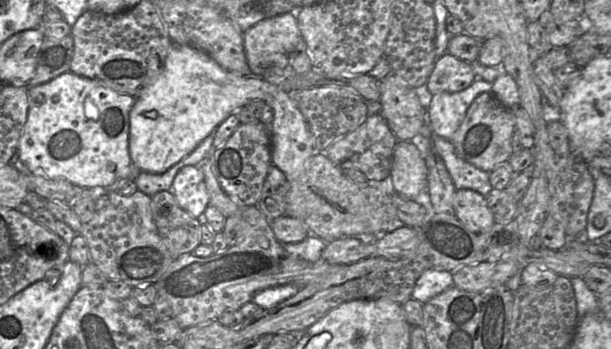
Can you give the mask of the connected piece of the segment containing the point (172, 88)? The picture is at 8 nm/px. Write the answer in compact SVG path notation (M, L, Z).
M172 44L164 67L157 79L145 87L136 97L129 112L129 154L131 162L142 172L164 173L189 155L211 132L217 129L232 113L247 106L253 100L263 100L274 110L270 126L272 165L288 176L297 176L304 163L316 152L309 126L288 93L277 84L250 75L243 76L222 68L208 54L187 45Z

